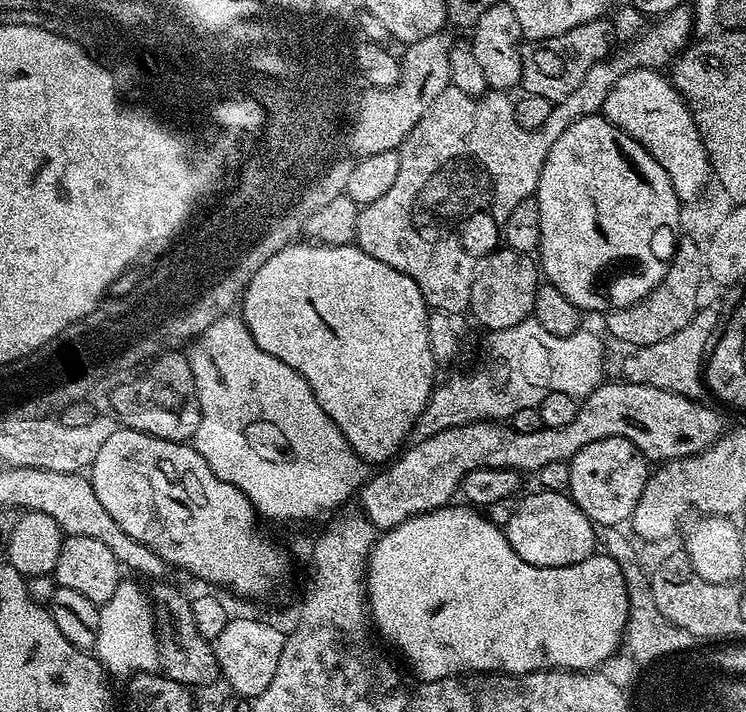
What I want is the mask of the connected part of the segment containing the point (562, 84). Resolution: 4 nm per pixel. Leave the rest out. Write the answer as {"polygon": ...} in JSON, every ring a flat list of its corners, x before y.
{"polygon":[[604,18,582,22,574,26,574,30,566,30,566,34,558,34,554,38,525,43,520,78,523,91,542,94,542,98,550,98,554,102,566,98,566,94,586,78,586,70,609,55,611,44,614,44,612,25]]}

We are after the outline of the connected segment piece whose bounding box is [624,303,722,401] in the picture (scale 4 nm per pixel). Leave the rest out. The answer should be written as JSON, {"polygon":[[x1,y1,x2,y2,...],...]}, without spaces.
{"polygon":[[705,303,696,309,694,318,678,330,678,334,670,334,670,338,662,338,662,342,654,342,650,346,635,349,624,360,624,372,634,384,649,384,658,390,673,392,685,396,688,400,699,401,705,395,704,365,706,353,722,324,722,312,716,304]]}

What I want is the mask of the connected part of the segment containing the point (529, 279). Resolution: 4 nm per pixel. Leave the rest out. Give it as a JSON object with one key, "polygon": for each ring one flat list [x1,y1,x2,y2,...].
{"polygon":[[501,246,480,261,472,283,470,316,488,332,506,330,518,326,518,322,529,319,534,310,536,291,540,289,542,273,537,261,527,252,516,252]]}

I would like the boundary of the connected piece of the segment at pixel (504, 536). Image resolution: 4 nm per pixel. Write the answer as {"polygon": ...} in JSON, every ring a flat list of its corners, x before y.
{"polygon":[[460,502,457,508,445,506,435,508,410,517,398,526,381,531,372,552,368,556,368,575,366,591,368,607,374,621,374,628,380,632,408,659,408,664,420,675,421,681,441,680,447,676,461,674,511,674,521,676,527,672,543,672,545,670,567,670,570,672,586,672,601,667,603,660,608,660,621,647,624,638,624,627,628,622,628,595,626,582,622,578,622,570,618,570,618,562,603,554,594,554,574,566,558,566,557,568,539,568,530,566,530,562,522,562,518,554,514,554,514,546,510,546,507,531,488,520,483,511]]}

